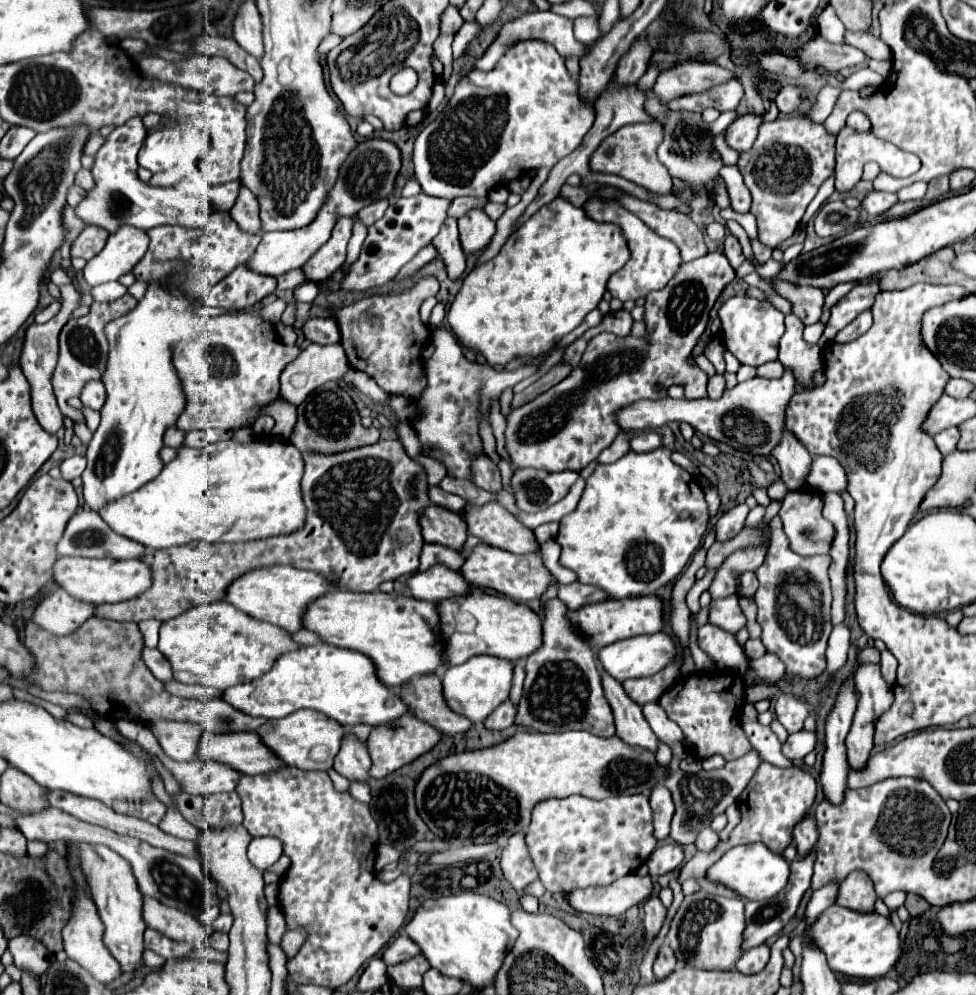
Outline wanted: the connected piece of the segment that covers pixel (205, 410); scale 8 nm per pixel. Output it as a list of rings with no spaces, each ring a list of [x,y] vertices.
[[[257,303],[243,311],[217,315],[211,335],[175,347],[173,365],[187,395],[187,409],[177,419],[177,429],[183,433],[195,429],[233,431],[253,425],[259,417],[259,409],[277,399],[279,375],[301,349],[297,345],[283,345],[275,325],[261,319],[261,309],[263,303]]]

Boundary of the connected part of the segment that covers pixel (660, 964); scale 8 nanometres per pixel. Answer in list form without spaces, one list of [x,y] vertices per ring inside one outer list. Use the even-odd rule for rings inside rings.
[[[663,945],[663,947],[659,949],[659,955],[657,955],[655,965],[653,965],[655,975],[657,975],[659,979],[663,979],[663,977],[667,977],[669,973],[673,973],[675,965],[677,965],[677,959],[675,959],[673,951],[671,951],[667,945]]]

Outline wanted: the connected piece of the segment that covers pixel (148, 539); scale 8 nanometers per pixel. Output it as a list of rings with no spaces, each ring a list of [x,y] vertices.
[[[233,439],[205,449],[181,447],[175,461],[139,491],[115,499],[99,511],[113,531],[147,549],[165,549],[189,541],[255,541],[297,531],[305,523],[299,481],[303,457],[289,441],[259,439],[247,445]]]

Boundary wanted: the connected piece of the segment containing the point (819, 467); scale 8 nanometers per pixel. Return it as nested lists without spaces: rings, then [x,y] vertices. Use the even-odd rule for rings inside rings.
[[[813,457],[811,473],[807,477],[807,485],[815,491],[845,491],[847,489],[847,473],[841,463],[831,457]]]

